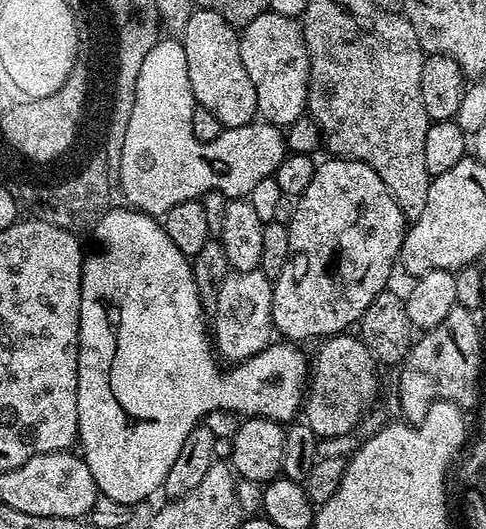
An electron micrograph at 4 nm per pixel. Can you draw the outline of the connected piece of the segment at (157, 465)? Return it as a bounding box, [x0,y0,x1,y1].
[76,205,310,505]

